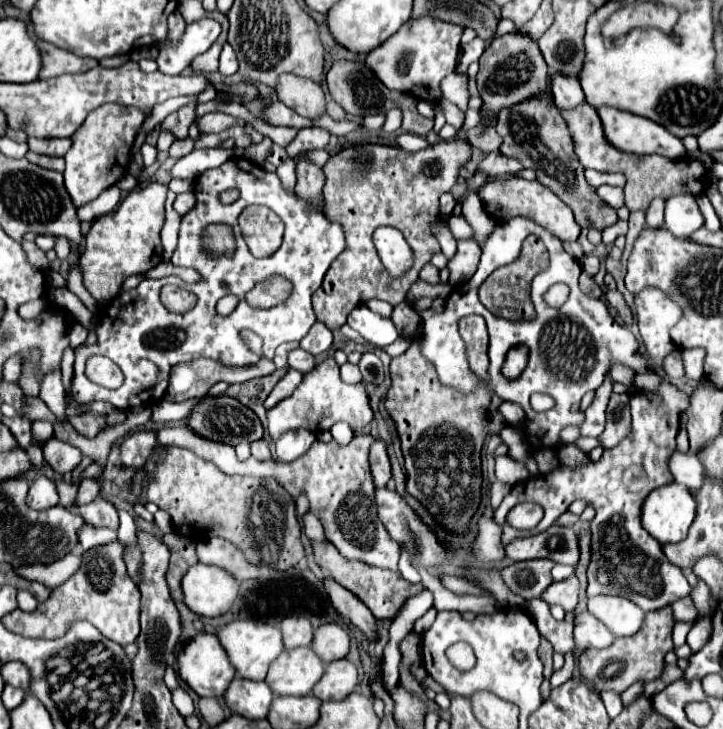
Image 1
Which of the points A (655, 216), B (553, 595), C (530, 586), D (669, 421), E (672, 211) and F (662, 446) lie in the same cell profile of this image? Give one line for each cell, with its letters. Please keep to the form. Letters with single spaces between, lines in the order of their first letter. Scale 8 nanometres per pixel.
A
B
C
D F
E

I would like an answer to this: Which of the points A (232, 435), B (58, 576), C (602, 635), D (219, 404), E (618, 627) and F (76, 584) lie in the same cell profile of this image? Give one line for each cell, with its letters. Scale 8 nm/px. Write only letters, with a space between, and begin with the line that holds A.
A D
B
C
E
F

